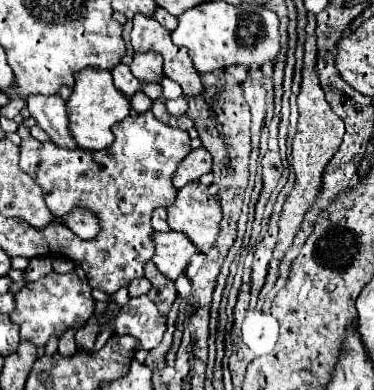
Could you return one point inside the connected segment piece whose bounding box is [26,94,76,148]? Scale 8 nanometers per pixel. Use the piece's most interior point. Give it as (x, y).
(50, 111)

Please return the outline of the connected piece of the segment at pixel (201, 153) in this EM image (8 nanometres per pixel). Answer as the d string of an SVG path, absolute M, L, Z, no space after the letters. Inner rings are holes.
M198 148L192 150L176 168L176 174L172 178L172 184L176 184L178 188L186 186L188 182L198 180L202 174L208 174L212 170L212 156L208 154L208 150Z

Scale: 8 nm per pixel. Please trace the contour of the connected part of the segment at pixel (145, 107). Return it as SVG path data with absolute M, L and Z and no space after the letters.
M138 92L138 94L132 98L132 108L134 108L138 114L148 112L150 106L152 106L152 100L150 100L146 94L140 94L140 92Z

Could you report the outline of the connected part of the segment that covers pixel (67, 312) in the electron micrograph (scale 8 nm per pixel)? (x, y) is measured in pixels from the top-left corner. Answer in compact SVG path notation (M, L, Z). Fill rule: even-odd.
M50 272L48 276L36 282L28 282L18 294L14 294L14 300L16 300L16 310L10 314L10 318L12 322L20 324L20 338L34 342L36 348L42 348L50 336L60 338L66 330L84 328L92 316L98 318L96 324L100 330L108 320L106 310L102 314L96 314L92 288L88 280L82 280L76 272L66 272L66 274Z

